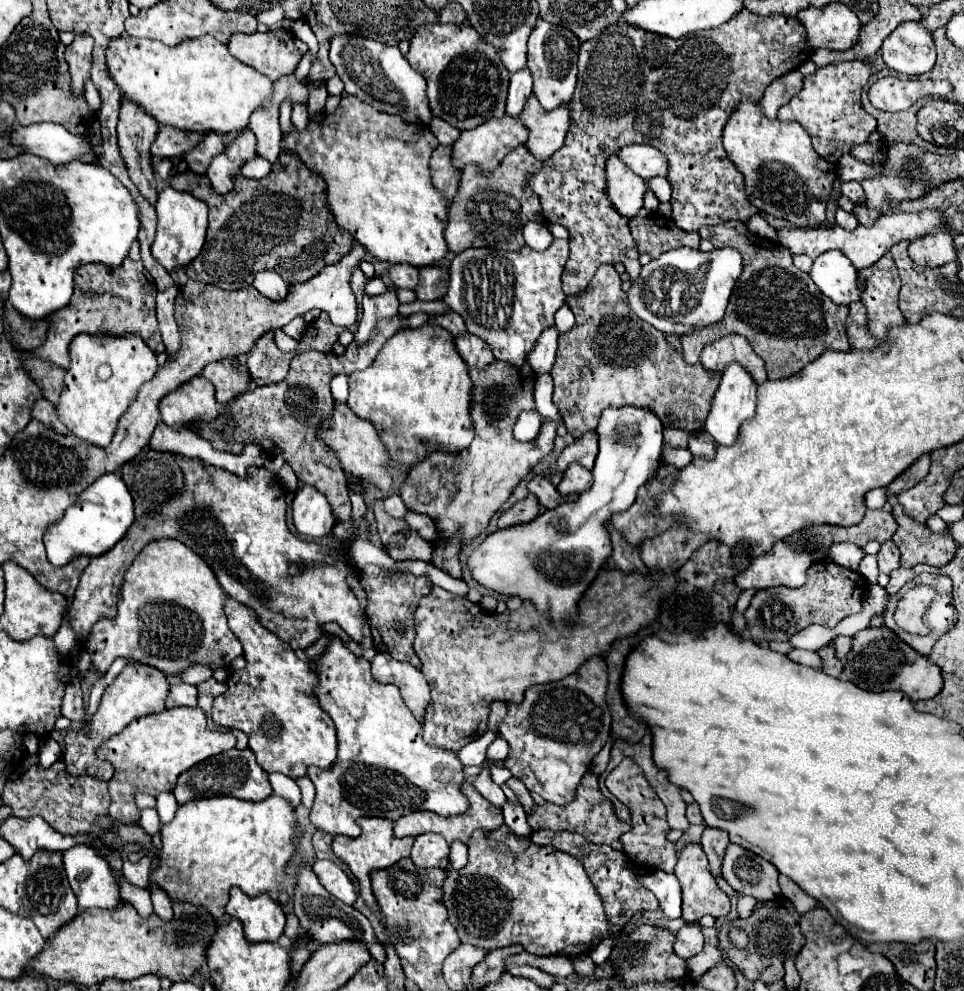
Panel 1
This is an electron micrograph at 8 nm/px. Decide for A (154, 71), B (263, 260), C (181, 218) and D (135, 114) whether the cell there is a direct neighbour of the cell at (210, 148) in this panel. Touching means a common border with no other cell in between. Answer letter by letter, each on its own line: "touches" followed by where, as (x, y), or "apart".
A: touches (216, 132)
B: touches (195, 172)
C: apart
D: apart

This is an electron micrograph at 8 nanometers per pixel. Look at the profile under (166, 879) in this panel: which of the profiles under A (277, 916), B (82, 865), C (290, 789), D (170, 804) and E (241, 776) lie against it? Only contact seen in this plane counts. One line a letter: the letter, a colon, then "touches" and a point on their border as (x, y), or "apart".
A: touches (243, 892)
B: apart
C: touches (285, 799)
D: touches (173, 816)
E: touches (229, 796)

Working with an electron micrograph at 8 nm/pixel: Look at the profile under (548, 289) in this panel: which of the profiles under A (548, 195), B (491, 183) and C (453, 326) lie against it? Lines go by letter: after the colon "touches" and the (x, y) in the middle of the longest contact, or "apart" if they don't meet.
A: touches (564, 268)
B: touches (491, 248)
C: touches (461, 318)

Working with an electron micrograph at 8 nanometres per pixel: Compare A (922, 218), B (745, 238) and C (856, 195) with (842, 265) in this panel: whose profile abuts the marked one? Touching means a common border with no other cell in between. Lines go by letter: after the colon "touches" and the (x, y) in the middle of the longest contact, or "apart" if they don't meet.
A: touches (842, 253)
B: touches (825, 294)
C: apart

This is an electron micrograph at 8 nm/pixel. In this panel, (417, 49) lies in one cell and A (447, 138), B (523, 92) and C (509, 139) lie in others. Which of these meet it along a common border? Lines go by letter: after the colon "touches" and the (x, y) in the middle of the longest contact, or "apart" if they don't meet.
A: touches (447, 122)
B: touches (507, 93)
C: touches (482, 122)

